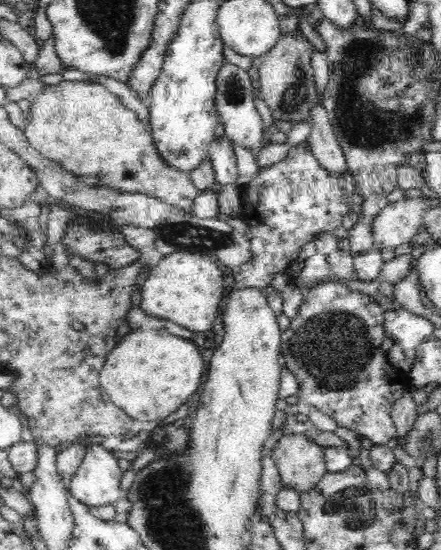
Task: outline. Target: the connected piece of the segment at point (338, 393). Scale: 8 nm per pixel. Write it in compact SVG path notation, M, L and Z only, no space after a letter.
M332 280L317 284L304 293L298 315L281 334L281 363L286 364L297 382L300 382L300 394L296 396L332 416L338 422L337 426L364 434L374 445L386 445L391 438L396 437L396 425L390 411L410 386L408 374L394 367L388 361L387 353L381 349L386 336L383 326L385 312L374 297L352 291L348 286Z

